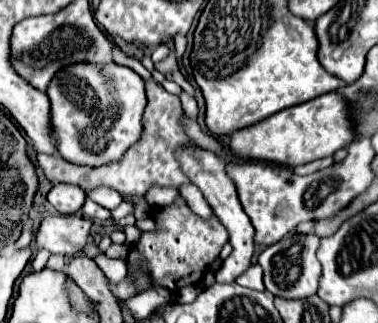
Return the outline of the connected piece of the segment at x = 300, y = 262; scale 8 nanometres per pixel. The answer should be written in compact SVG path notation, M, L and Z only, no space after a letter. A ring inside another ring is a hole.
M289 233L281 241L269 245L261 255L259 255L259 265L263 267L263 279L265 279L265 289L273 293L275 297L283 299L309 299L309 295L317 293L317 281L321 275L321 265L315 257L315 251L319 247L319 237L315 235L295 235ZM295 265L301 267L301 277L295 283Z

